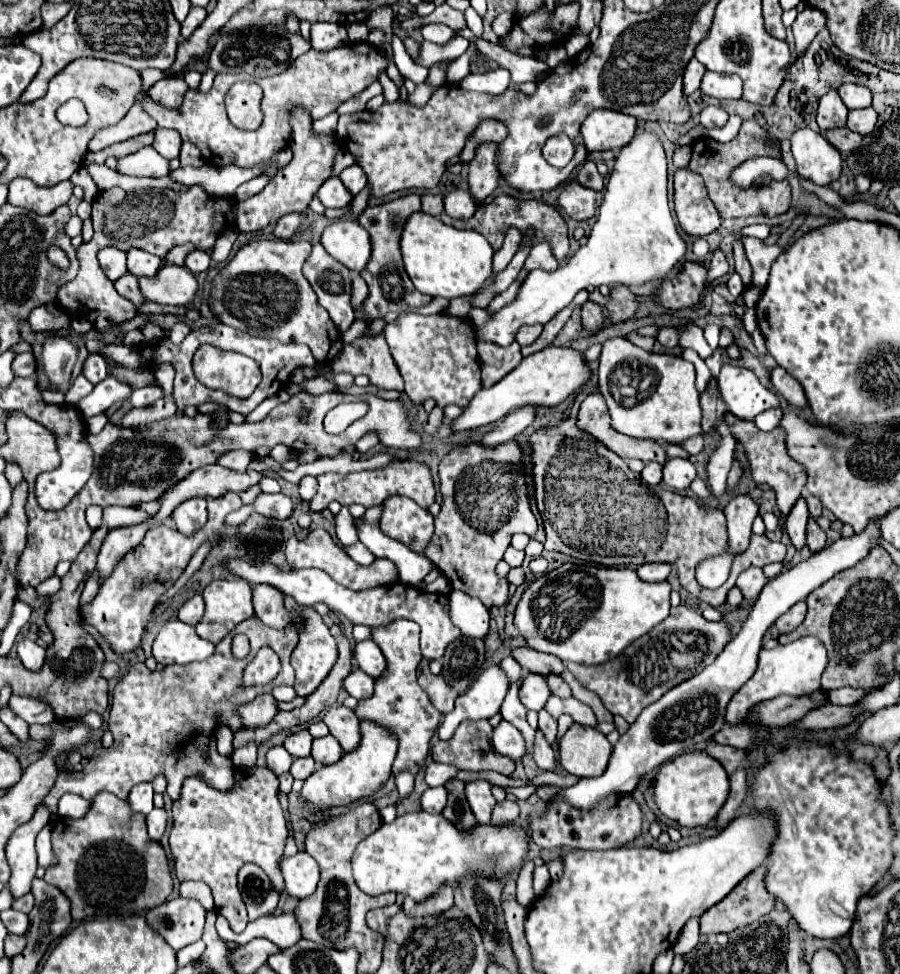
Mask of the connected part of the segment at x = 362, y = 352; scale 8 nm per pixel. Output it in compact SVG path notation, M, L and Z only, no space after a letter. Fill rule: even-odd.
M379 334L375 338L361 336L341 350L341 354L333 360L333 374L365 374L373 386L385 390L403 390L403 378L397 372L397 366L391 358L389 346L385 338Z

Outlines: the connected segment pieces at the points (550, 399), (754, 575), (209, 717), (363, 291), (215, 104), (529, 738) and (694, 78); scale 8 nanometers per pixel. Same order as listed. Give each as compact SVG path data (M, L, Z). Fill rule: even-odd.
M547 346L541 352L535 352L523 362L511 370L505 378L501 378L491 388L481 388L477 396L473 396L471 404L463 410L463 414L453 422L455 430L469 430L479 428L491 422L497 422L505 418L511 410L523 408L523 406L559 406L563 400L573 396L577 390L581 390L589 378L591 378L591 364L585 360L585 356L575 348L559 348L559 346Z
M749 568L741 572L736 581L736 587L743 592L745 600L755 600L769 578L763 574L761 568Z
M247 618L217 644L215 654L205 662L191 662L185 666L173 664L159 672L149 670L145 664L135 664L129 674L119 678L113 690L107 722L115 738L113 746L95 750L89 764L79 772L59 772L53 790L43 800L43 804L49 806L51 816L57 814L57 802L63 794L79 794L91 802L99 792L107 790L117 798L127 798L135 784L153 782L155 776L167 778L167 794L171 800L177 800L185 776L199 776L211 788L231 792L237 782L235 766L217 752L215 730L223 724L229 726L231 732L243 728L241 718L233 716L233 688L239 686L245 666L255 658L261 646L271 646L279 654L281 674L273 682L255 690L259 694L271 694L275 686L293 686L295 672L289 664L289 656L297 646L297 636L295 624L275 630L261 628L257 618ZM237 634L245 634L251 642L251 652L245 660L235 660L231 654L231 640Z
M353 274L353 296L351 296L351 302L353 302L353 308L359 308L363 304L367 296L367 284L365 280L361 278L361 274Z
M369 42L347 44L347 46L333 48L329 52L309 50L303 56L299 56L283 74L259 80L263 88L263 100L261 100L263 124L259 126L259 130L251 130L251 132L235 128L225 112L225 96L235 82L246 79L245 72L217 73L213 88L207 94L201 94L199 90L187 90L181 106L177 108L167 108L143 92L135 96L135 104L141 104L143 110L159 124L159 128L173 128L181 134L185 142L193 142L201 150L205 162L211 162L213 166L235 164L241 168L253 168L257 164L265 164L263 176L273 180L275 174L279 172L279 166L275 166L271 160L277 152L287 148L291 138L291 124L289 124L291 108L303 106L311 114L311 118L323 118L331 114L339 104L357 96L367 86L377 82L379 74L385 72L387 66L389 66L389 58L383 56Z
M521 680L517 684L513 684L505 696L505 702L501 706L501 714L507 722L511 722L525 738L525 748L527 748L527 754L533 754L533 746L535 746L535 728L531 728L525 720L527 716L527 708L519 702L519 696L517 696L517 688L519 688Z
M691 58L685 68L685 74L683 74L683 94L685 96L689 96L691 92L695 92L699 88L703 74L705 74L705 66L699 60Z

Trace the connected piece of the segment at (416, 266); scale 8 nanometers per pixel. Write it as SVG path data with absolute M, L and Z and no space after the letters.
M413 212L401 232L401 254L405 270L421 294L457 298L473 294L491 274L491 244L473 230L457 230L425 212Z

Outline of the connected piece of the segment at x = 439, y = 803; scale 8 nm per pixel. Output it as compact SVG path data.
M437 786L437 788L427 788L423 794L421 794L421 808L425 812L441 812L447 804L447 792L443 786Z

